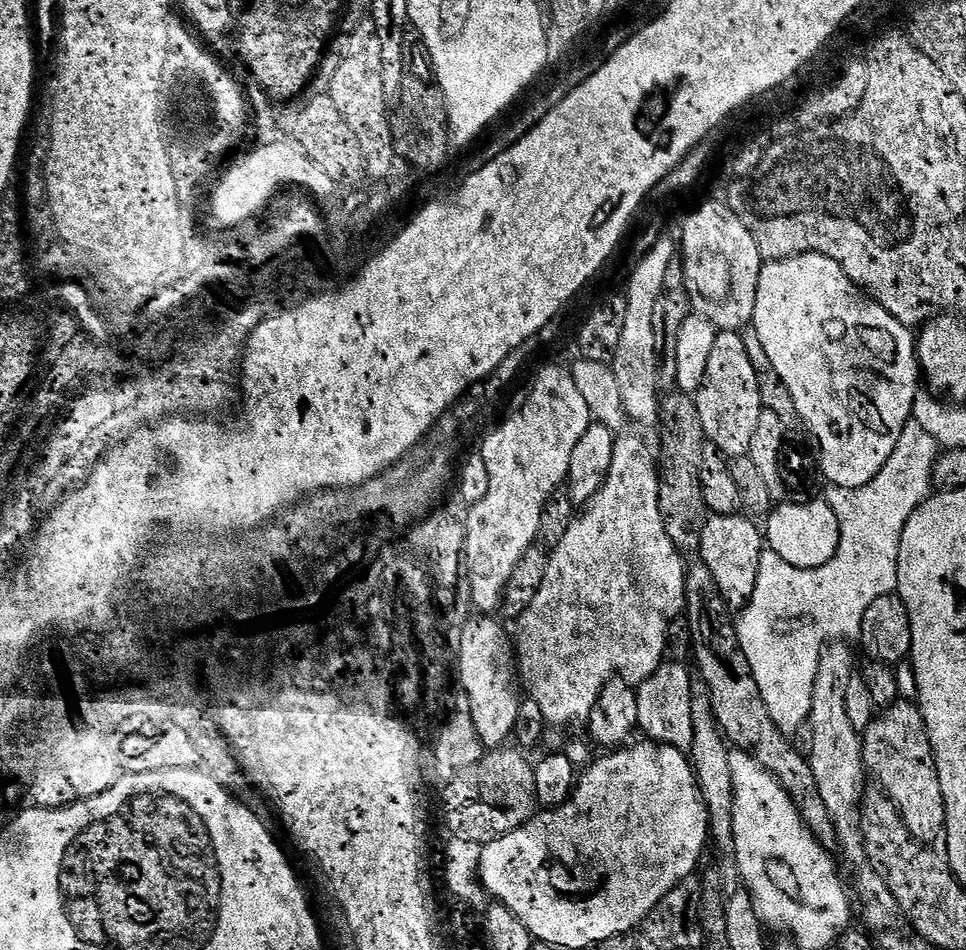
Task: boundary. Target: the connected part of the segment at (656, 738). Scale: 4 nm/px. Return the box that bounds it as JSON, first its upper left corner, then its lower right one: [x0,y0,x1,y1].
[636,660,694,752]

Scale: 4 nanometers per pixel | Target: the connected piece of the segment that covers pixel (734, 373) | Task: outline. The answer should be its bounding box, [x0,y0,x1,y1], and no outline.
[694,331,763,460]

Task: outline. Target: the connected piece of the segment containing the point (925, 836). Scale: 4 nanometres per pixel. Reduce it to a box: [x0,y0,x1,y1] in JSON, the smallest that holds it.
[862,700,945,844]

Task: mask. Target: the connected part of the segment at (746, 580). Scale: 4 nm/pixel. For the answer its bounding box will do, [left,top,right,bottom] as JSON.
[699,515,764,611]

